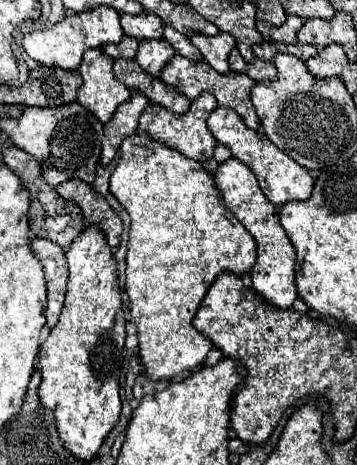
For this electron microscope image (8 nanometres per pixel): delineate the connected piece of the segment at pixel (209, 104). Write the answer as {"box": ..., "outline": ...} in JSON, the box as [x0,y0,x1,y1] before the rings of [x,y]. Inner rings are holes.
{"box":[139,92,217,162],"outline":[[[203,92],[199,98],[195,98],[191,102],[191,108],[185,112],[185,114],[175,114],[159,104],[149,104],[141,118],[139,118],[139,126],[141,130],[145,130],[147,134],[151,134],[151,138],[155,140],[161,140],[163,144],[179,150],[181,154],[193,158],[193,160],[199,160],[199,162],[207,162],[209,158],[213,158],[213,150],[215,150],[215,144],[217,140],[213,138],[213,134],[209,132],[207,128],[207,116],[217,108],[217,100],[211,92]]]}

